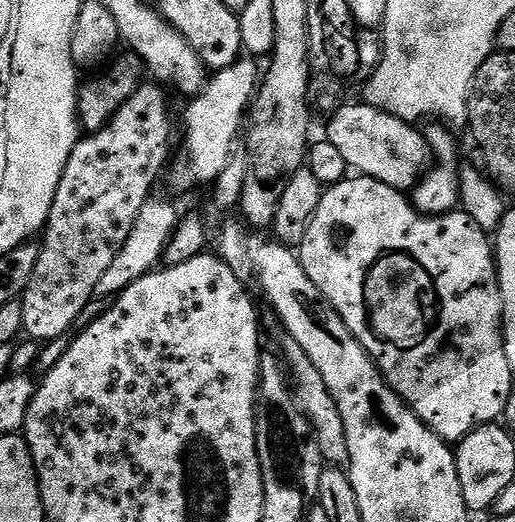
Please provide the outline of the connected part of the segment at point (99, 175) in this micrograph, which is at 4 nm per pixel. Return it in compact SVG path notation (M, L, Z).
M143 82L106 126L79 138L68 157L68 165L64 165L48 221L40 235L36 269L32 269L32 281L28 281L20 300L24 309L22 330L39 344L46 345L75 330L74 322L85 313L90 302L95 302L100 277L116 261L116 253L124 249L124 241L128 241L140 209L155 194L154 182L161 177L170 159L170 134L174 131L170 124L170 103L161 89L157 82Z

